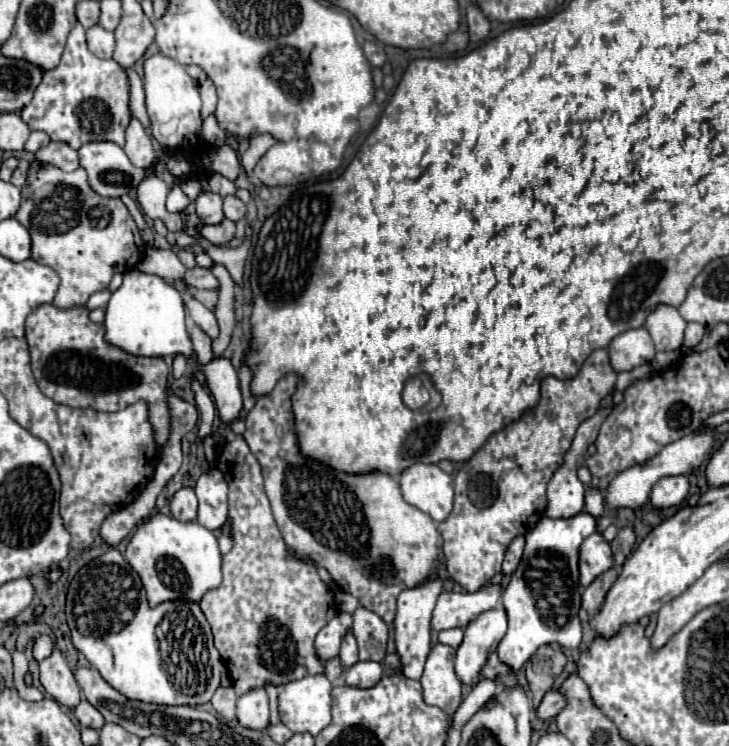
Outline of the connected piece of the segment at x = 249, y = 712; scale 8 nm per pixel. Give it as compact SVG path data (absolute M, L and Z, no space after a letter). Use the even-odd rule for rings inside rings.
M252 688L250 692L238 696L236 718L242 726L252 730L266 730L268 726L268 696L264 688Z

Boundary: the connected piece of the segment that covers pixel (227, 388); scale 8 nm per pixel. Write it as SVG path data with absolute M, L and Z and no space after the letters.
M218 358L218 362L202 364L202 374L206 376L206 384L210 388L212 400L218 408L222 422L230 424L238 418L242 410L242 392L238 382L238 372L228 358Z

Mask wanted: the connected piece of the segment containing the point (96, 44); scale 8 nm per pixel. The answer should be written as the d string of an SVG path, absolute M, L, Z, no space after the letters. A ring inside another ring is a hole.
M94 26L86 30L88 50L98 58L112 58L114 52L114 34L104 30L102 26Z

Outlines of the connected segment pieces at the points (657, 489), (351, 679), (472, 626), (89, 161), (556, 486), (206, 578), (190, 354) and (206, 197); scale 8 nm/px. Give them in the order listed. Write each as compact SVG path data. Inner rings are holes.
M666 476L660 478L650 494L650 500L656 508L680 506L690 490L690 482L686 476Z
M356 662L346 670L346 684L354 688L370 688L382 678L382 666L378 662Z
M492 608L490 612L482 612L478 620L472 620L464 630L464 640L456 650L456 674L458 678L474 686L480 680L480 668L484 666L488 654L496 650L498 642L506 634L506 610Z
M88 142L78 150L78 156L90 186L104 198L130 194L146 178L146 170L136 168L114 142Z
M606 396L606 398L602 400L600 410L598 410L592 418L584 420L584 422L578 426L578 432L576 432L576 436L574 436L574 440L572 440L570 452L566 452L564 462L558 466L558 470L554 472L554 476L552 476L550 484L548 484L548 506L546 506L546 512L544 512L548 518L572 518L572 516L576 516L578 512L584 510L584 490L586 490L586 488L584 488L584 484L578 480L576 472L578 472L580 464L584 462L586 448L596 440L598 428L600 428L600 424L602 424L602 420L610 414L610 410L612 410L612 398Z
M154 514L138 524L132 534L124 558L142 578L142 584L148 592L148 602L152 606L166 600L194 600L200 602L204 592L218 588L222 582L222 554L214 534L202 528L198 522L180 522L174 516Z
M130 270L124 274L122 286L112 292L110 302L106 306L106 316L104 316L104 332L106 332L106 342L114 344L116 348L122 348L124 352L130 352L132 356L176 356L184 354L186 358L194 358L196 352L192 348L192 342L186 332L186 310L184 310L184 300L182 294L172 288L168 282L164 282L160 276L154 274L144 274L138 270Z
M202 192L196 200L196 214L202 220L202 224L220 224L224 220L222 214L222 196L214 192Z

